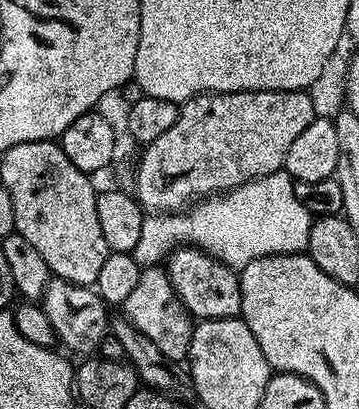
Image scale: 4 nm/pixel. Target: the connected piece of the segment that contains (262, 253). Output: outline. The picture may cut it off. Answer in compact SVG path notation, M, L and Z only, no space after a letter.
M281 168L272 175L229 189L227 193L207 197L185 211L150 213L144 219L144 231L140 231L140 240L132 254L135 263L154 267L171 251L193 247L203 249L229 269L240 271L252 263L252 259L303 252L308 243L312 215L308 207L296 199L294 182L285 168Z

